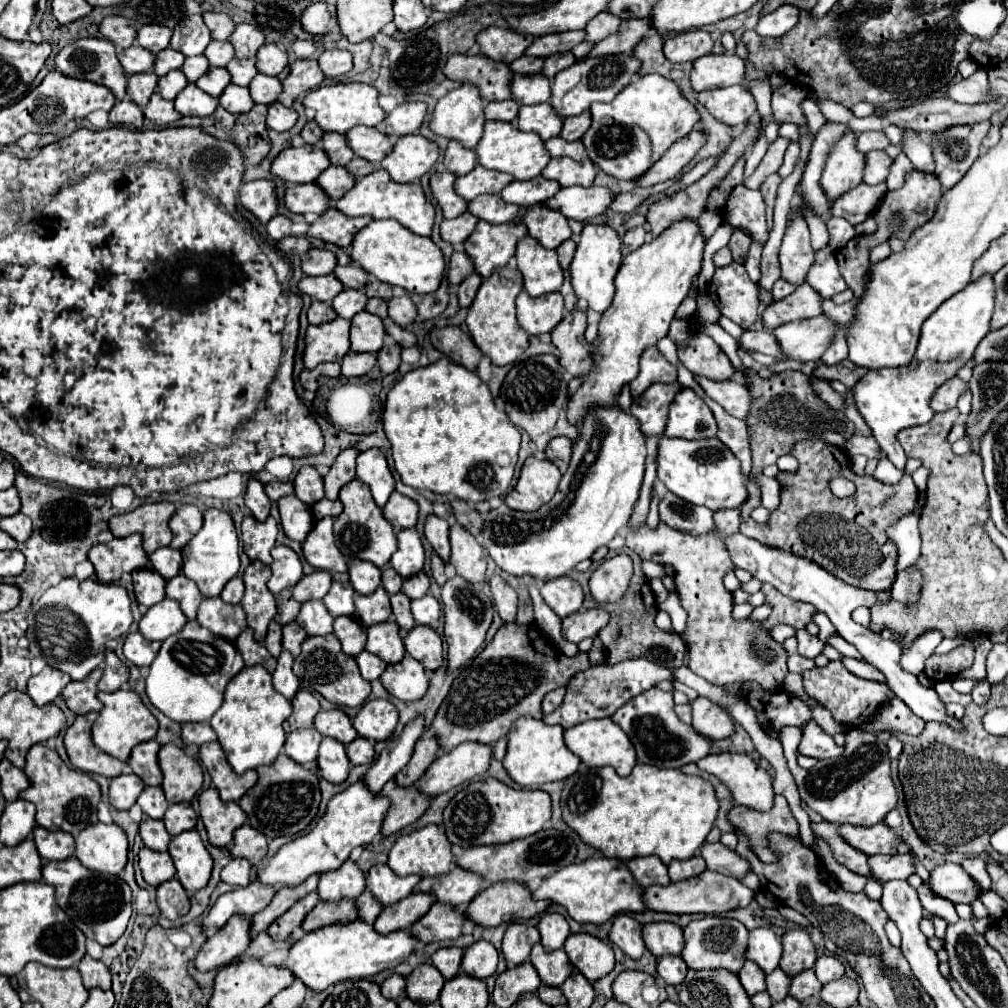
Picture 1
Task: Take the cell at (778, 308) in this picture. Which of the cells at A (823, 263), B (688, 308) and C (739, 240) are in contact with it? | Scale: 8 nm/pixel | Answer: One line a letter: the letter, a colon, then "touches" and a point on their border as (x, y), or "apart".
A: touches (813, 289)
B: apart
C: apart

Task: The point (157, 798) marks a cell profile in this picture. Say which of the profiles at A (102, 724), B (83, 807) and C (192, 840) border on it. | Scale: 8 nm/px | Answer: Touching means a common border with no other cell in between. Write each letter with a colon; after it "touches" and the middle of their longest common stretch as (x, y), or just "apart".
A: apart
B: apart
C: apart

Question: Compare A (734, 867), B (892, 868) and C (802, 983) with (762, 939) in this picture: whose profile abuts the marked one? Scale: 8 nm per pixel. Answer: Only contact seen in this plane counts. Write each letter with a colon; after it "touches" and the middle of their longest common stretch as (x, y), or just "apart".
A: apart
B: apart
C: apart

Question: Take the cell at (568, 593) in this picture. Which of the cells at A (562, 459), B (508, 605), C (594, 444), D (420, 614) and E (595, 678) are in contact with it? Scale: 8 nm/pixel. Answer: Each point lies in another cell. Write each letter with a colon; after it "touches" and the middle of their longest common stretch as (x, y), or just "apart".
A: apart
B: apart
C: touches (553, 578)
D: apart
E: apart

